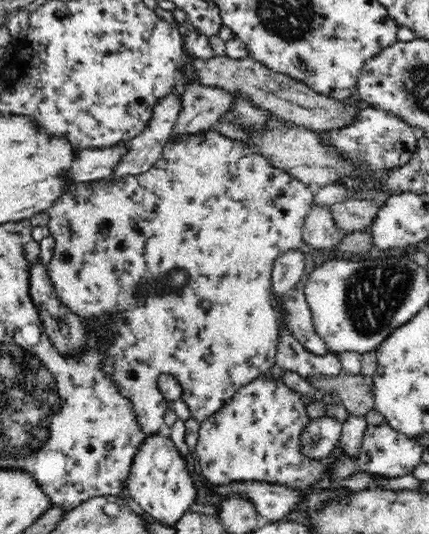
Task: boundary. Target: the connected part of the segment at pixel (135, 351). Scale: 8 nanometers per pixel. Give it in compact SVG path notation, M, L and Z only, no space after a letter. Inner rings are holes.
M217 125L212 126L211 128L206 129L206 131L203 131L201 133L189 135L185 137L185 139L177 141L177 143L168 142L167 145L165 145L165 149L162 152L161 158L148 171L139 173L139 175L125 176L122 182L110 181L101 183L101 181L95 180L95 183L93 183L93 185L91 185L91 182L66 183L62 195L58 196L57 199L55 199L53 205L49 207L48 212L50 213L50 220L47 222L48 232L51 236L55 237L55 241L57 241L57 243L55 243L53 258L51 259L51 261L49 261L49 264L47 264L47 270L51 283L53 284L54 290L57 292L59 299L67 307L73 309L77 315L80 315L82 319L85 319L85 317L86 319L89 319L91 315L101 315L101 313L105 313L105 311L126 311L126 323L129 324L127 324L126 326L123 326L123 324L121 324L118 327L118 331L120 331L120 334L118 335L118 338L115 339L114 344L110 347L110 351L112 351L112 355L114 355L114 359L116 359L116 362L114 363L114 367L116 367L116 370L114 371L114 378L117 380L117 385L121 388L121 391L124 392L124 395L127 395L129 399L133 399L133 406L135 406L135 412L137 412L138 422L141 424L141 427L143 428L143 431L145 431L145 433L149 433L150 435L157 434L160 433L165 427L164 417L170 407L170 402L167 401L166 397L161 391L159 385L160 375L163 375L165 373L176 374L178 380L182 383L182 386L185 389L182 398L185 399L185 402L187 402L187 405L189 405L189 408L191 409L191 416L200 421L201 419L205 419L207 415L211 415L211 413L217 412L228 401L229 397L233 397L233 395L235 395L235 392L237 390L240 390L244 385L255 381L255 379L257 378L264 377L267 374L267 371L269 371L269 367L271 367L273 363L276 363L276 343L277 327L279 327L279 314L277 314L277 310L273 308L273 304L271 304L271 300L269 300L269 295L271 295L271 288L269 288L269 279L272 275L272 269L275 261L285 252L295 250L301 252L304 255L304 273L300 277L299 283L296 283L294 291L290 293L290 296L286 299L286 304L284 305L284 309L288 309L288 318L286 319L286 321L288 321L288 325L290 325L290 327L294 331L297 341L307 351L317 356L324 356L325 354L327 354L325 344L319 337L319 334L317 334L317 332L315 331L313 322L311 321L311 312L309 306L307 305L307 302L305 301L304 296L304 285L307 283L309 275L311 275L311 273L316 269L316 265L311 255L311 248L305 243L305 240L302 238L305 220L307 219L307 216L309 215L309 212L312 210L313 207L312 198L314 197L315 190L315 187L309 187L307 186L307 183L303 183L300 179L297 179L295 175L291 175L291 171L285 170L285 168L277 167L277 164L275 164L275 162L273 162L273 160L271 160L269 156L261 154L261 150L259 150L259 147L255 146L252 141L245 142L239 138L231 138L225 134L221 134L221 131L219 131ZM169 271L183 271L183 273L187 273L187 285L185 285L185 289L183 289L183 291L179 291L179 293L167 293L167 295L159 295L159 297L149 296L149 299L147 299L147 301L143 300L142 302L135 302L135 300L133 300L133 291L135 290L135 285L137 285L137 283L141 283L141 281L147 281L147 277L149 277L149 275L151 275L151 277L155 277L155 279L157 279L157 277L165 277L165 273L169 273Z

